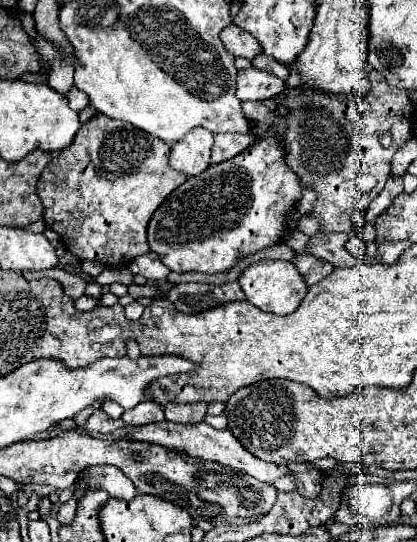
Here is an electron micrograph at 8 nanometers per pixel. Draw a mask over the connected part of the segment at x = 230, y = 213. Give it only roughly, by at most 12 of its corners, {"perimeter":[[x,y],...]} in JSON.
{"perimeter":[[281,144],[187,178],[149,248],[217,274],[279,242],[301,184]]}

